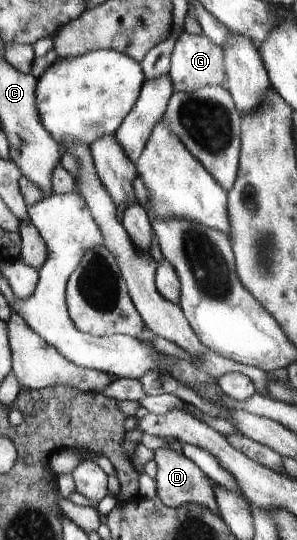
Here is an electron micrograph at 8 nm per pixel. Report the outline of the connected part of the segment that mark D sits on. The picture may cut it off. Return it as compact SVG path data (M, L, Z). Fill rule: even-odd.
M159 447L154 451L153 455L153 459L157 464L155 480L158 498L164 504L176 508L184 503L192 503L209 508L211 511L219 514L215 492L213 490L214 484L195 462L192 462L184 453L178 453L178 451L170 447Z

